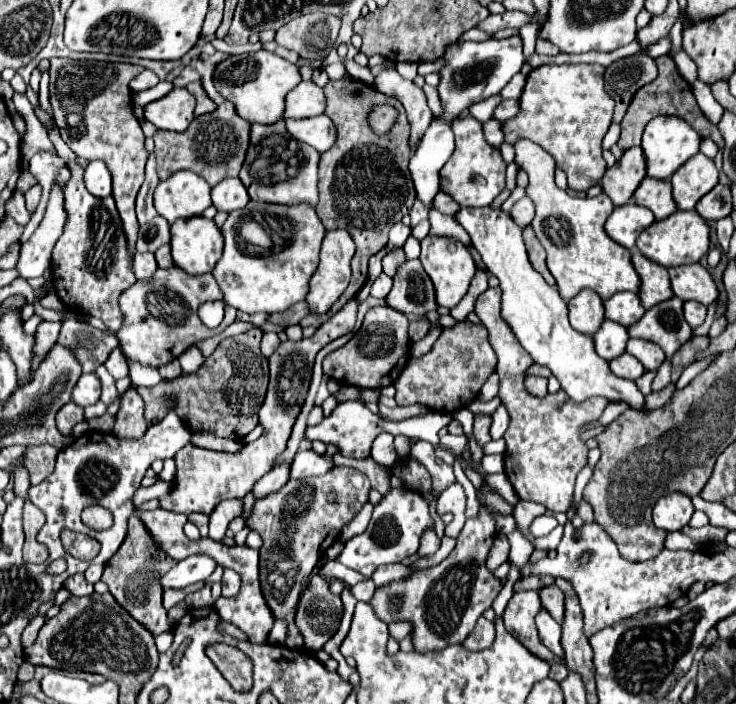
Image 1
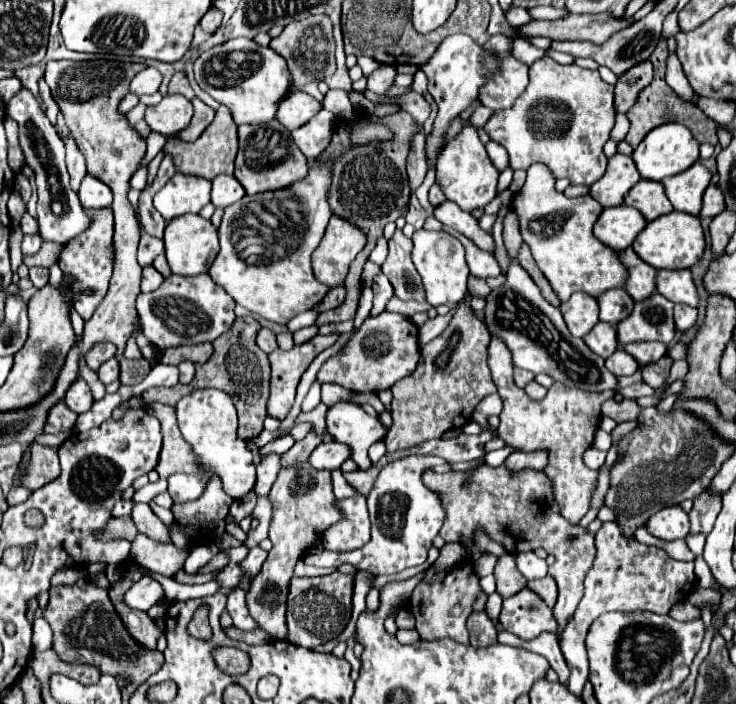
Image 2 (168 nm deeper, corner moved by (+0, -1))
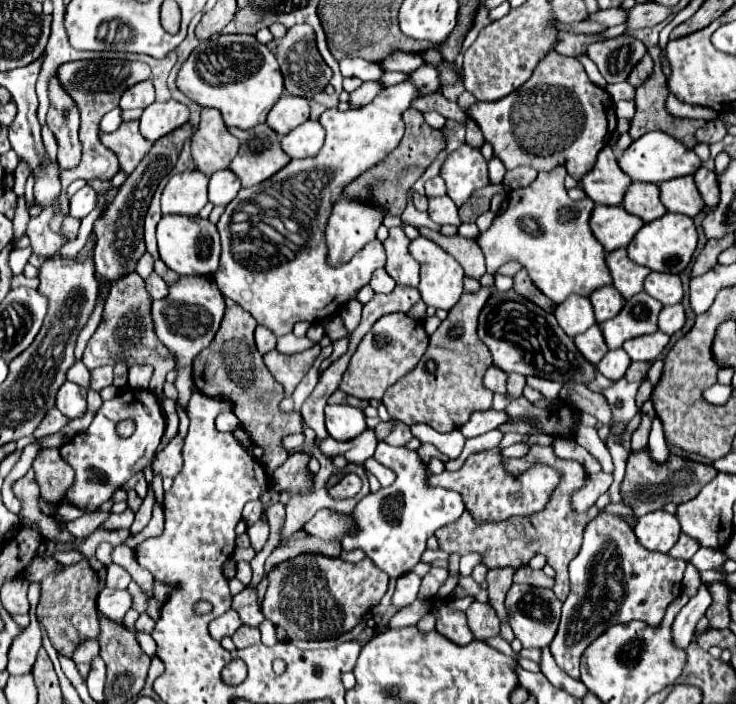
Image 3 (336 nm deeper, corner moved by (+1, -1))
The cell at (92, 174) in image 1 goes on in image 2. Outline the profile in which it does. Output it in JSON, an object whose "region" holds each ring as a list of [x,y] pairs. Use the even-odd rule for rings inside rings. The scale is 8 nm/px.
{"region":[[[87,175],[83,179],[77,195],[85,209],[103,209],[103,207],[111,207],[111,203],[113,203],[111,189],[103,181],[99,181],[91,175]]]}

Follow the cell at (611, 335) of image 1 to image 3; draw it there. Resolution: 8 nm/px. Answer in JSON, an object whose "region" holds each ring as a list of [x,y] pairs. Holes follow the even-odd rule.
{"region":[[[592,325],[588,331],[580,333],[576,339],[574,339],[576,347],[580,349],[580,353],[592,361],[594,365],[608,353],[608,347],[604,343],[604,335],[602,335],[602,329],[598,325]]]}

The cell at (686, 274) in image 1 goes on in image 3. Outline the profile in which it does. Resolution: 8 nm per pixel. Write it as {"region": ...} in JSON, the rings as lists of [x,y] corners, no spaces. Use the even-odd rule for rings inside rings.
{"region":[[[650,273],[644,281],[644,291],[664,305],[676,305],[684,299],[680,275],[674,273]]]}

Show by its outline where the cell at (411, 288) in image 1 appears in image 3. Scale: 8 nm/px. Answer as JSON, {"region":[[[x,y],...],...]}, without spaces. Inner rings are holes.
{"region":[[[400,227],[390,229],[390,235],[384,241],[384,249],[388,255],[386,273],[394,277],[396,285],[418,287],[420,265],[410,257],[408,243],[410,243],[410,239],[404,235],[404,231]]]}

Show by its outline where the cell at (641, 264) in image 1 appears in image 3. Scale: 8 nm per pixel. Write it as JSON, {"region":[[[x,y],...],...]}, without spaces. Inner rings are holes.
{"region":[[[616,249],[616,251],[608,253],[606,263],[608,263],[608,269],[612,273],[614,287],[620,291],[620,295],[624,299],[630,299],[636,293],[644,291],[644,279],[648,277],[650,269],[634,263],[626,255],[626,249]]]}

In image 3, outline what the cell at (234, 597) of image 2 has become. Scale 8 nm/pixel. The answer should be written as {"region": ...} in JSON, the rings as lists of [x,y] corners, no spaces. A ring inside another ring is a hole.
{"region":[[[228,609],[222,617],[216,617],[216,619],[208,625],[208,631],[210,631],[210,635],[212,635],[216,641],[220,641],[224,635],[232,635],[240,625],[242,625],[240,615],[238,615],[234,609]]]}

